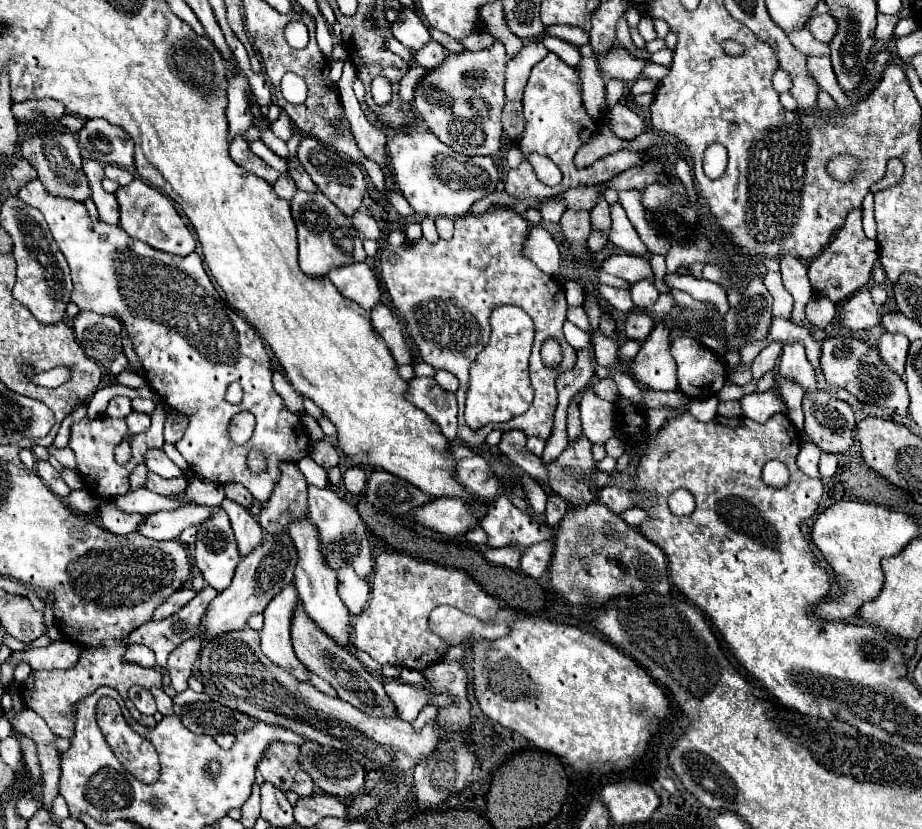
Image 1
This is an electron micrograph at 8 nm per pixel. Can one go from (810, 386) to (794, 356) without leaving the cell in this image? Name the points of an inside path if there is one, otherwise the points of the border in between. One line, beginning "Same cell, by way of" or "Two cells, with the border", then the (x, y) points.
Same cell, by way of (803, 371)

